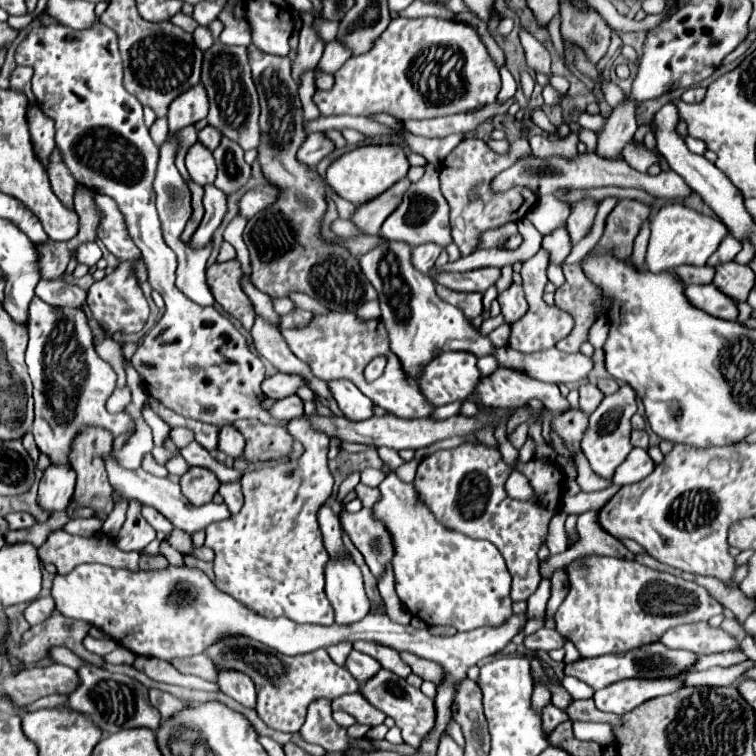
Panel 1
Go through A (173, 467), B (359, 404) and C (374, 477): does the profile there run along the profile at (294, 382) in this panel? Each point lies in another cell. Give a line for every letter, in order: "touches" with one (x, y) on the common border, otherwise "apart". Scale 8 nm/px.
A: apart
B: apart
C: apart

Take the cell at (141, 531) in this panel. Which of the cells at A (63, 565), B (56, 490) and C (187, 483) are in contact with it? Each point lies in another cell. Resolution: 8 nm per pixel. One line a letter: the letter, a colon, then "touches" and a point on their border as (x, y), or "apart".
A: touches (122, 549)
B: apart
C: apart

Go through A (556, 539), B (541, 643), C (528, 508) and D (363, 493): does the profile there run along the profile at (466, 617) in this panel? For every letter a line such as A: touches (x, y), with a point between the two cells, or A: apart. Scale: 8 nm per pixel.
A: apart
B: apart
C: touches (469, 537)
D: touches (378, 499)

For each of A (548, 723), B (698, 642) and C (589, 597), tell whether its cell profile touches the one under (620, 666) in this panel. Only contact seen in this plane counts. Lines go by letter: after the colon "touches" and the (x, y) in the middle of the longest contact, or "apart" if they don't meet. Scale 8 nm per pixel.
A: apart
B: touches (678, 648)
C: touches (620, 652)

